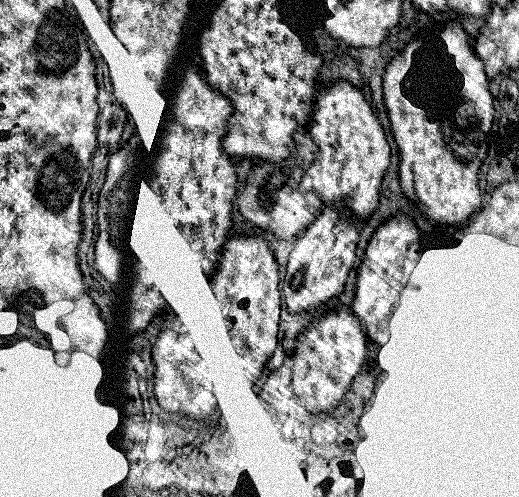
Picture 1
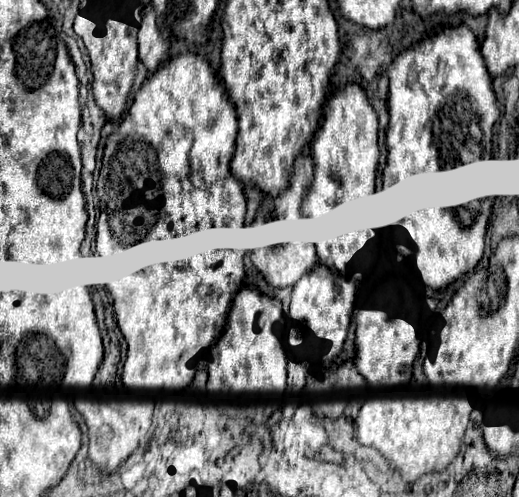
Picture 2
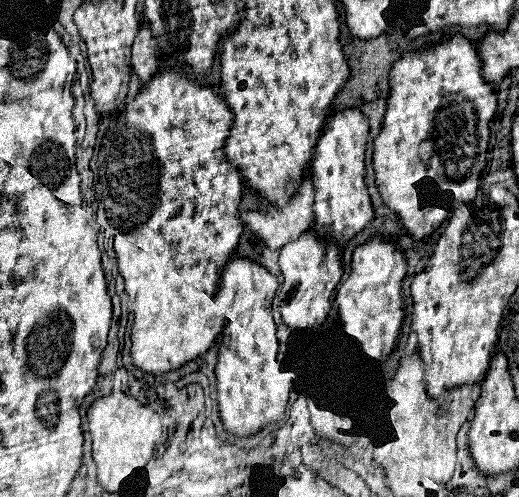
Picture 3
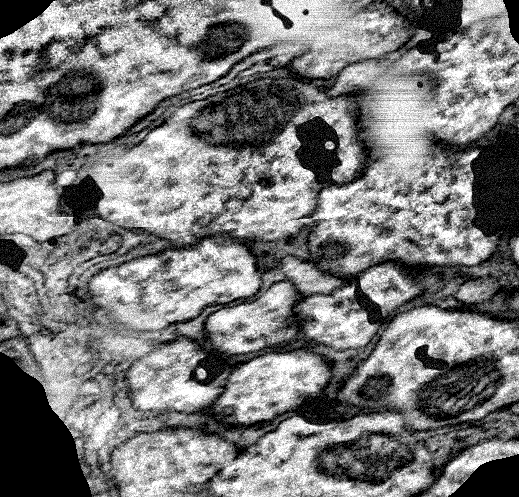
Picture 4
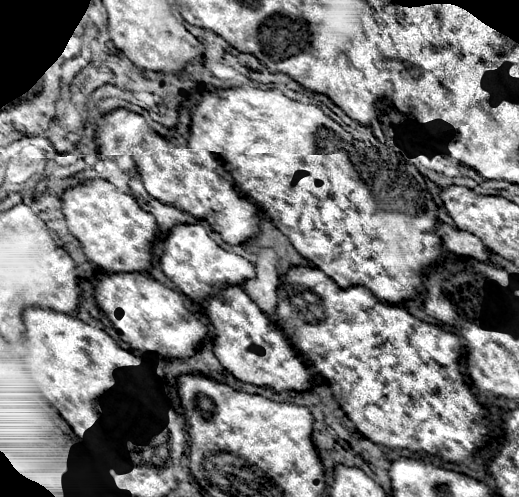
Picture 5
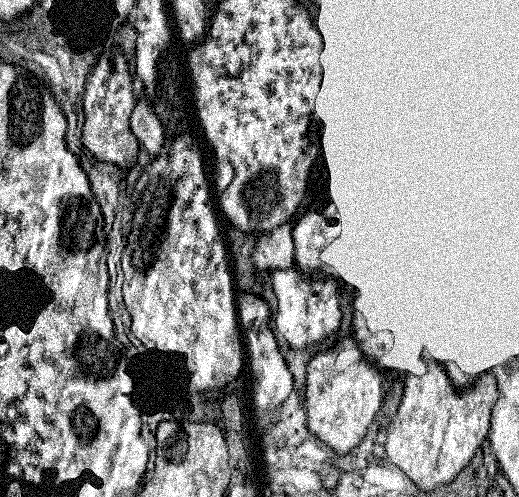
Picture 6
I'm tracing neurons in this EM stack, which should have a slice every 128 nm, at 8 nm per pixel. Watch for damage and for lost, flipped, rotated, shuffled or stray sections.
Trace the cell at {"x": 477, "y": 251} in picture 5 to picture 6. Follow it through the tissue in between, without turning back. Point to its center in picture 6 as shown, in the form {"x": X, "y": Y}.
{"x": 149, "y": 130}

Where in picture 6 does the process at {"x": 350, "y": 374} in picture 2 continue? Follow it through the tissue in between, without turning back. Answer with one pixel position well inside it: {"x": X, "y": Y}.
{"x": 344, "y": 392}

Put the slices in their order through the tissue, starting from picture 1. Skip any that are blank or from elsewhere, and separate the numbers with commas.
1, 2, 3, 4, 5, 6

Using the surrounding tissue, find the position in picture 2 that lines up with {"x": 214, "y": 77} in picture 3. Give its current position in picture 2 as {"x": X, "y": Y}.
{"x": 218, "y": 69}

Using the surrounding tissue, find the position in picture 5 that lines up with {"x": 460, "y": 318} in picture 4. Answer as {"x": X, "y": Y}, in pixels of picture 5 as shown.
{"x": 309, "y": 446}

